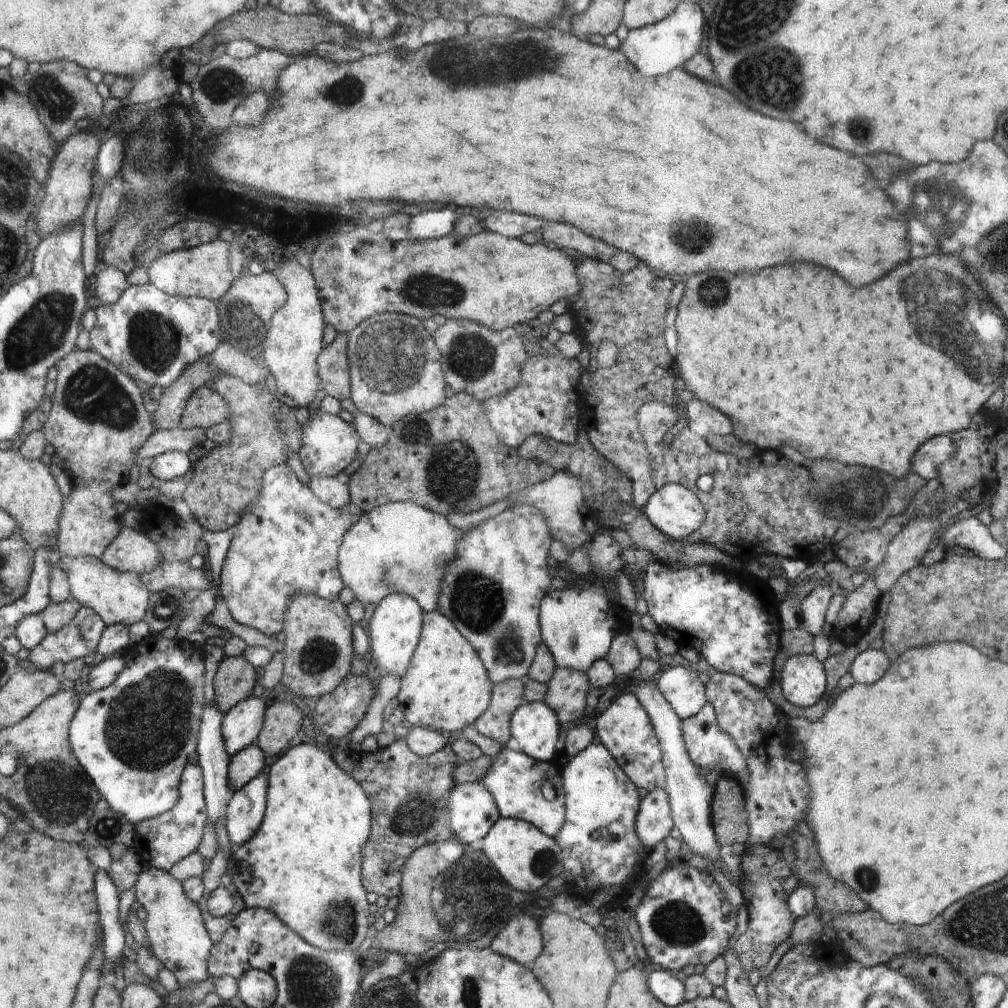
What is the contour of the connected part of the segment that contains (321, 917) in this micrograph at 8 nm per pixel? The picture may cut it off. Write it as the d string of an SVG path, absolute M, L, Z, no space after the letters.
M310 743L292 746L287 752L284 752L284 756L281 754L278 760L272 764L268 776L270 776L270 782L267 790L267 812L264 815L263 824L259 828L258 834L254 835L247 843L242 844L240 848L235 849L233 854L235 865L232 864L233 867L229 867L228 874L237 886L246 907L260 907L275 912L276 916L280 917L285 925L288 925L288 928L291 928L312 946L325 951L352 952L366 940L368 928L370 928L366 890L364 890L364 882L360 882L360 870L363 870L362 848L366 848L364 844L366 844L366 840L370 836L370 828L372 828L370 826L371 799L364 792L359 781L350 776L336 760L332 760L330 754L326 754L326 751L322 752L320 748L316 748Z

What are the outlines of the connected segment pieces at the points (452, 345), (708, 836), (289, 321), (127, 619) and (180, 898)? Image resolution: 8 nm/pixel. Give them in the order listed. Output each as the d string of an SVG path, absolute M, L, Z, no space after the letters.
M448 320L432 336L442 353L443 373L448 386L456 393L466 393L483 402L496 395L508 394L519 386L523 364L529 358L514 328L494 332L472 320Z
M638 680L636 684L633 687L633 692L651 717L655 732L659 737L660 748L663 751L663 765L667 777L665 790L667 795L671 797L672 816L675 817L677 828L676 836L682 842L686 842L694 854L699 854L708 863L714 862L720 858L720 854L718 854L718 837L711 824L710 803L713 788L708 786L704 779L706 773L690 760L683 741L682 720L668 704L667 697L663 695L663 692L660 692L659 685L652 684L652 681L642 680Z
M294 257L280 261L280 264L269 270L286 289L287 299L275 310L261 351L268 372L273 374L276 380L280 402L290 408L301 409L316 398L320 386L318 358L322 354L322 330L325 328L318 291L314 286L313 274L302 267Z
M67 557L60 562L70 577L72 597L78 599L84 607L95 608L109 625L118 623L132 626L145 620L151 607L152 590L144 582L140 573L121 571L98 557Z
M146 866L134 887L138 901L147 911L145 923L153 940L153 950L174 972L180 986L208 980L211 977L209 964L215 942L205 923L203 904L193 901L186 894L184 883L172 873L156 867Z

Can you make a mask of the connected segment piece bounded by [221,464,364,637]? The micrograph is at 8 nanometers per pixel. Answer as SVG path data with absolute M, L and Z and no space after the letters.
M288 464L272 467L268 476L263 476L264 500L240 519L234 531L233 545L222 570L221 594L228 601L234 618L244 626L263 632L271 637L283 630L287 608L295 595L304 593L320 597L327 601L336 601L340 590L344 588L342 573L339 571L339 548L343 536L359 522L364 513L356 505L348 504L344 508L332 508L298 482Z

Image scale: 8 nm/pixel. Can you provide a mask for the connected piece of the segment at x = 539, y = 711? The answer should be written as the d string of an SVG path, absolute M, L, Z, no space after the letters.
M544 701L523 704L511 716L512 744L539 761L550 761L560 734L558 714Z

